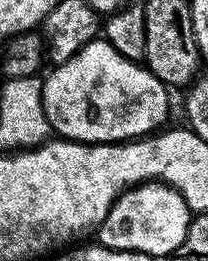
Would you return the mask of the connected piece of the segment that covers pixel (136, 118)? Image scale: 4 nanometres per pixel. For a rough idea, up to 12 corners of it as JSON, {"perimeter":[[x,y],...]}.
{"perimeter":[[105,40],[43,78],[52,131],[126,142],[164,125],[168,87]]}

